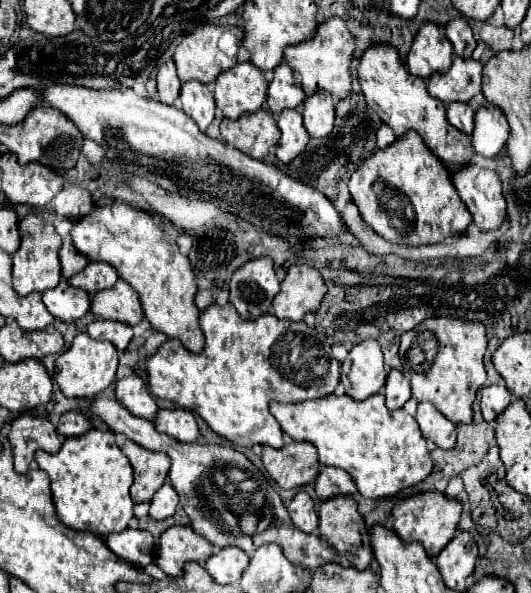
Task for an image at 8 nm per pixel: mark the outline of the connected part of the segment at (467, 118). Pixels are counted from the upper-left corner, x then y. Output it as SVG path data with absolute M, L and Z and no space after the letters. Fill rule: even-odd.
M449 104L447 106L449 124L455 126L463 134L473 132L473 116L475 116L475 112L471 110L469 104Z

